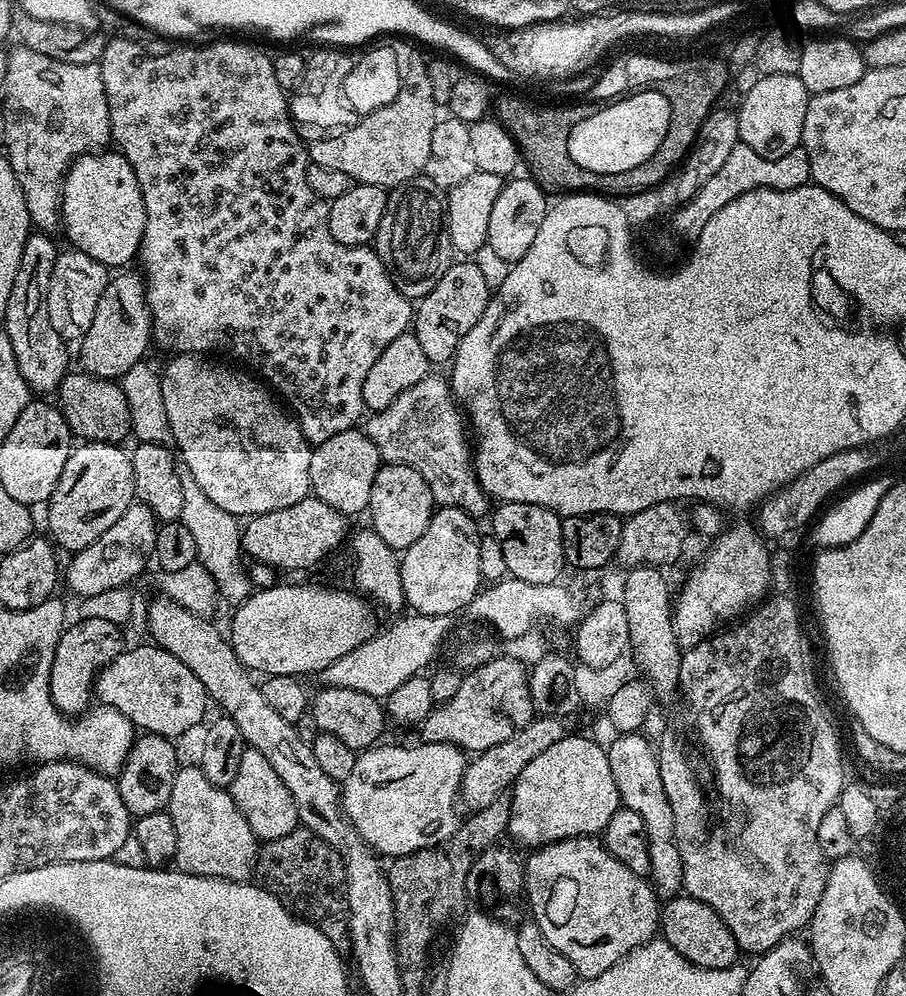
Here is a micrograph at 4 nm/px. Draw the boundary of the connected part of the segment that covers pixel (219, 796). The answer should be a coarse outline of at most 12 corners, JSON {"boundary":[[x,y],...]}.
{"boundary":[[177,767],[166,810],[174,864],[237,882],[255,873],[255,834],[231,791]]}

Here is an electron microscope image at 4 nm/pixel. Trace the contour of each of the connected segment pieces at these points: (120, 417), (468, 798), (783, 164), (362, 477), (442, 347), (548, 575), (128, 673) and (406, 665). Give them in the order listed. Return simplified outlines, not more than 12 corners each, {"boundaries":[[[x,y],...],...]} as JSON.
{"boundaries":[[[69,371],[56,402],[73,435],[120,444],[131,433],[123,387]],[[552,714],[473,755],[460,783],[469,810],[509,791],[566,735]],[[738,142],[674,217],[702,229],[722,206],[759,188],[812,180],[801,146],[773,158]],[[351,428],[312,448],[310,492],[365,511],[380,451]],[[453,262],[414,308],[429,365],[447,365],[489,307],[475,262]],[[509,500],[492,532],[511,575],[554,584],[566,568],[561,517]],[[129,647],[94,681],[145,733],[205,723],[208,691],[165,648]],[[407,614],[318,674],[385,698],[421,675],[447,616]]]}

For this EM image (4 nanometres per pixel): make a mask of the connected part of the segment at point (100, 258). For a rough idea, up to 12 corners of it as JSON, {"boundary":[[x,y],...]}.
{"boundary":[[119,151],[72,161],[60,201],[73,249],[120,270],[146,214]]}

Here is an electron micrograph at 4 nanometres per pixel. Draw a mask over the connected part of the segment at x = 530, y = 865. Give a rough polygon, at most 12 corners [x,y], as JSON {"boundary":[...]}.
{"boundary":[[599,839],[523,865],[546,942],[591,978],[657,935],[651,883]]}

